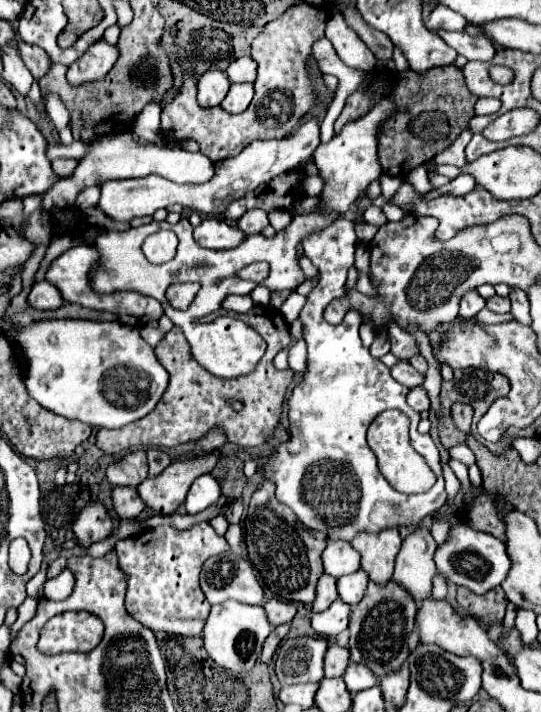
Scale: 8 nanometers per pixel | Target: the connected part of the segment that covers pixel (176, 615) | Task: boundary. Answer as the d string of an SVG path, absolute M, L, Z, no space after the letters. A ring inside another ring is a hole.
M208 521L196 523L186 531L160 525L118 541L116 549L120 568L130 573L126 611L152 631L164 631L180 637L200 635L210 603L198 585L198 573L208 557L226 553L230 549L226 539L218 535Z

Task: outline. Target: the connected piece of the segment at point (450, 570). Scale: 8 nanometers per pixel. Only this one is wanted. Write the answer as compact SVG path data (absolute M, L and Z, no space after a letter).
M462 523L450 531L448 541L436 549L434 561L436 561L438 573L446 575L454 585L468 587L470 591L474 591L478 595L484 595L490 589L498 587L506 579L506 573L510 567L510 559L506 555L504 541L496 539L490 533L474 531L468 523Z

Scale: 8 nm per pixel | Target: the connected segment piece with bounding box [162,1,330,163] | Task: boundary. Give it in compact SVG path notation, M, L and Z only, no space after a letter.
M300 1L262 29L252 41L252 59L258 63L258 77L254 83L254 99L244 113L220 117L220 107L202 109L196 103L196 81L186 73L182 91L162 109L164 137L168 141L194 139L200 145L200 151L214 163L236 157L254 139L282 139L318 103L308 73L308 59L314 41L324 37L328 19L330 13L326 9Z

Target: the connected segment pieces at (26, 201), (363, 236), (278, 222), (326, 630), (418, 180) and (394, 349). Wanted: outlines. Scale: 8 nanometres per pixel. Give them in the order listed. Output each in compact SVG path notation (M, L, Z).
M28 195L28 197L22 199L22 202L24 206L24 219L26 220L26 223L28 223L30 215L32 215L36 209L42 207L42 197L40 197L40 195Z
M356 223L356 237L358 237L358 243L368 243L372 239L372 235L376 235L378 227L374 225L368 225L368 223Z
M270 211L268 213L268 219L270 219L270 225L276 231L280 231L280 229L284 229L292 221L292 215L288 211Z
M336 599L326 611L322 613L314 613L312 615L312 629L318 637L336 637L338 633L342 633L348 627L348 615L350 615L350 605L340 603L340 599Z
M414 169L414 171L410 171L408 175L406 175L406 179L404 179L406 183L410 183L414 189L416 189L416 193L420 193L420 195L424 195L426 191L430 191L432 189L432 185L428 183L428 177L426 177L426 171L418 171L418 169Z
M390 322L388 335L391 343L390 352L401 361L408 361L415 354L419 353L419 346L415 339L400 329L396 323Z

